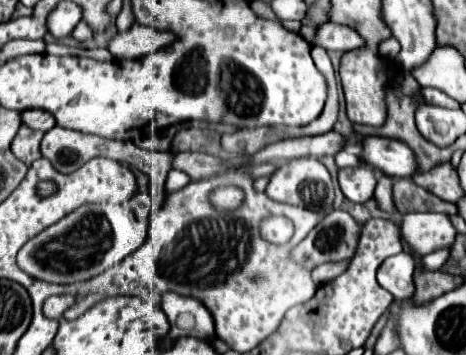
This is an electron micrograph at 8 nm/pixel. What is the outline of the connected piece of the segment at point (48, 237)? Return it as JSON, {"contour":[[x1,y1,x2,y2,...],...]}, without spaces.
{"contour":[[93,204,93,210,77,210,61,218,57,224,43,230,29,240,17,254,17,264,33,278,67,284,89,280,109,266,121,262,127,254,135,252,147,236,147,224,123,224,123,220,101,220,101,204]]}

